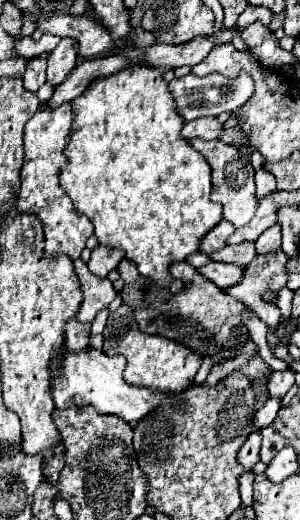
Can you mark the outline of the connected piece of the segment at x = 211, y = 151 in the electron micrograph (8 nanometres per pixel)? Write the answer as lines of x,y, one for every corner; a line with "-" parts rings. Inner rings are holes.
191,140
191,146
205,156
213,170
213,188
211,200
223,204
223,218
233,222
233,226
245,226
257,212
257,192
255,192
255,168
251,166
251,158
247,154
237,152
237,148
221,142
221,140

